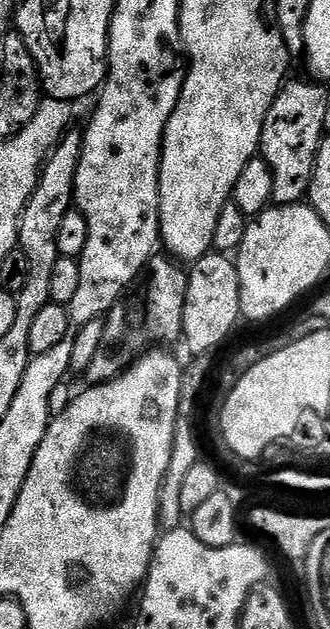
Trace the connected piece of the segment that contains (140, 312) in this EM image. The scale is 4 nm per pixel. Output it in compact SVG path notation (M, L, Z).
M156 254L148 260L139 277L128 286L126 295L107 313L101 346L90 353L91 361L87 364L91 384L106 384L127 371L144 352L150 352L156 346L171 346L167 344L182 337L187 272L179 269L182 267L174 259L162 255Z

